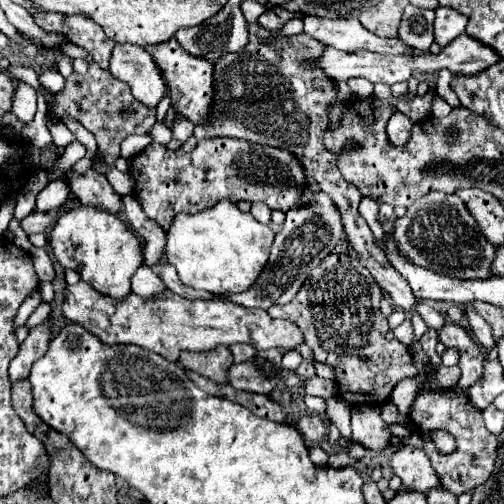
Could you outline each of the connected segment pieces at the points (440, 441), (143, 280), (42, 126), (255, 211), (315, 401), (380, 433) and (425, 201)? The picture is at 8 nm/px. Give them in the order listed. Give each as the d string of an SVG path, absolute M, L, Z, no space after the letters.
M436 432L436 434L434 434L434 442L436 442L438 450L444 452L444 454L450 454L450 452L454 450L454 440L452 440L452 436L448 436L446 432Z
M140 266L132 276L132 290L140 296L154 296L154 294L160 294L164 288L166 288L164 282L148 266Z
M38 96L36 116L34 116L34 120L32 120L30 124L26 124L24 130L22 130L22 138L24 138L28 144L36 146L36 148L44 148L44 146L48 146L48 144L52 142L50 132L48 132L48 128L46 128L46 120L44 120L46 114L48 114L48 110L46 110L46 100L44 100L42 96Z
M255 202L251 205L250 213L262 224L268 224L271 221L271 212L272 210L262 202Z
M306 396L306 406L310 412L320 414L320 416L324 416L324 412L326 412L326 400L318 398L318 396Z
M360 404L352 408L352 440L370 450L388 446L390 430L380 416L376 404Z
M432 192L416 200L406 210L406 214L396 220L394 238L400 252L408 256L416 266L432 268L434 272L464 280L490 278L490 264L494 260L496 248L488 244L488 240L480 234L478 224L456 194L448 196L442 192Z

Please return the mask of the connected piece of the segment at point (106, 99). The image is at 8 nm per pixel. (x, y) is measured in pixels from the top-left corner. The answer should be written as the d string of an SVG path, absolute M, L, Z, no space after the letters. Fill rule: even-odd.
M90 62L86 76L72 74L70 78L66 78L66 88L62 90L62 114L76 118L86 130L90 130L96 136L98 150L104 154L104 160L110 166L120 156L118 148L126 136L146 134L156 122L156 110L150 110L138 100L134 100L130 94L130 88L124 82L112 78L110 72L98 68L98 64L94 62ZM124 108L134 112L130 116L120 116L120 110Z

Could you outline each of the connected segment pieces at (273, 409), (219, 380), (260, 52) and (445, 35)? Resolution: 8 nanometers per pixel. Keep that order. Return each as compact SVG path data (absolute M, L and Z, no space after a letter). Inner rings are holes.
M252 394L252 412L276 422L286 422L286 412L282 410L282 406L278 402L272 402L268 396Z
M226 346L214 348L210 352L182 352L180 354L180 364L186 370L192 370L204 378L210 378L216 384L228 384L228 368L232 368L232 352Z
M250 36L250 44L244 48L244 52L224 54L220 60L216 60L212 118L210 122L194 128L196 140L200 142L212 136L230 136L230 138L248 140L252 144L290 150L304 166L306 176L314 180L318 188L324 190L334 200L344 220L350 248L354 250L360 264L370 270L370 274L376 278L380 288L388 292L392 304L406 314L420 314L426 326L438 332L446 324L444 316L438 310L434 310L430 304L418 302L412 288L408 288L408 282L388 264L384 252L376 246L372 230L358 212L358 204L362 200L358 188L348 184L340 176L336 168L338 154L328 152L322 142L324 130L330 124L326 106L330 100L336 98L336 92L332 88L330 78L320 68L316 66L304 68L302 60L320 56L324 44L320 44L314 38L295 37L295 42L284 42L284 40L286 38L280 36L270 42L258 42L256 36Z
M438 6L436 8L436 22L434 22L434 38L440 48L448 46L456 36L466 32L468 18L452 8Z

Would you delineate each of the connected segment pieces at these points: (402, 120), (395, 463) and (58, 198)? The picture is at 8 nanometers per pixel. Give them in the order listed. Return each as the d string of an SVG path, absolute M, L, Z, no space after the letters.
M396 112L390 120L388 120L388 138L392 144L396 146L404 146L408 144L408 136L412 132L412 120L402 114L402 112Z
M402 446L390 456L390 466L394 474L402 480L404 488L416 488L426 492L434 486L440 486L440 480L430 466L428 456L416 446Z
M62 178L48 182L48 186L38 194L36 212L48 212L50 208L62 206L66 202L68 194L70 194L70 188L68 188L68 184Z

